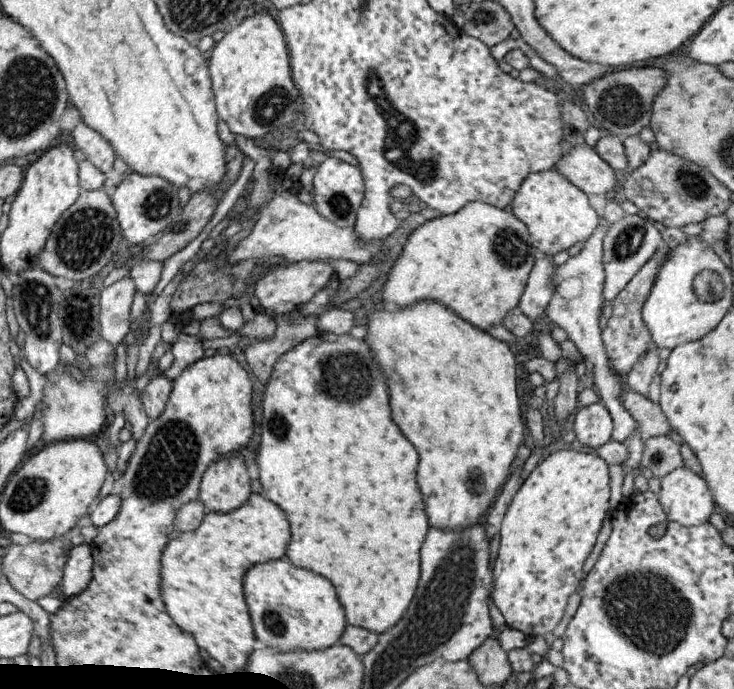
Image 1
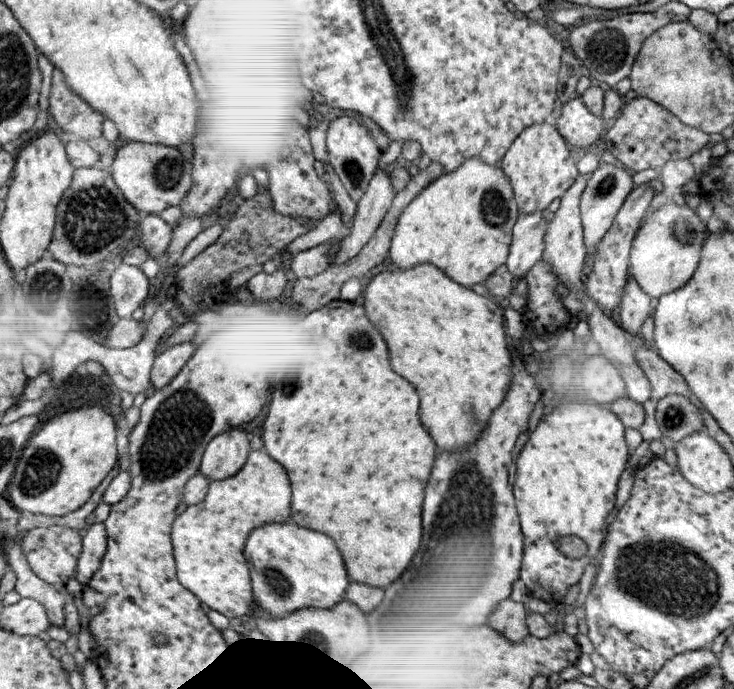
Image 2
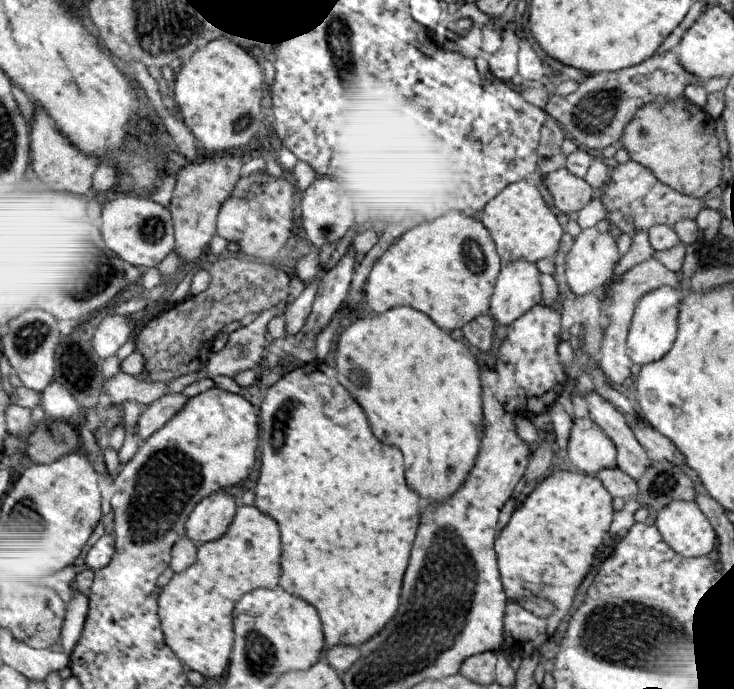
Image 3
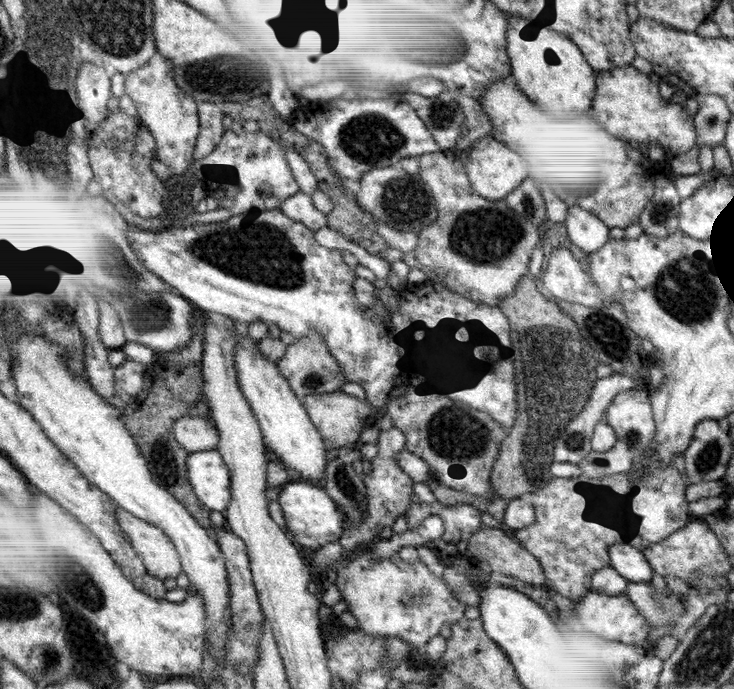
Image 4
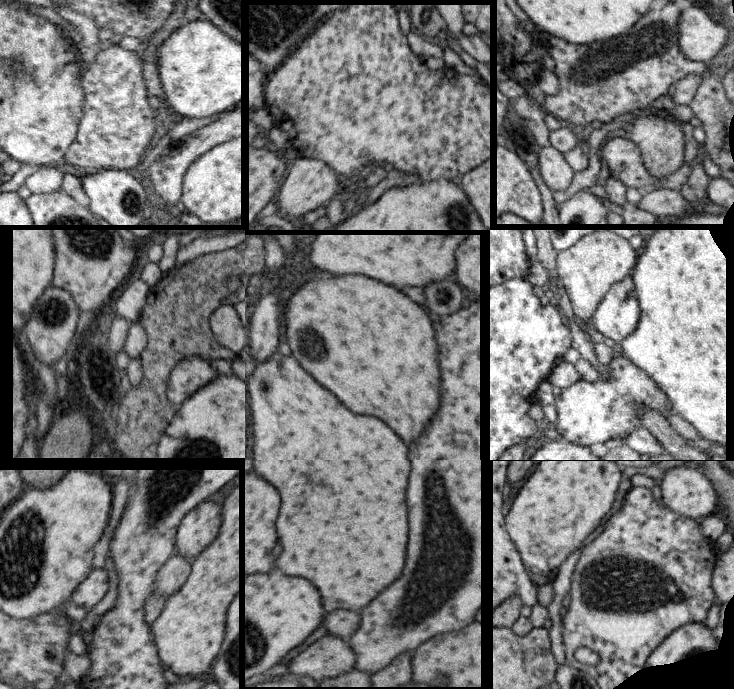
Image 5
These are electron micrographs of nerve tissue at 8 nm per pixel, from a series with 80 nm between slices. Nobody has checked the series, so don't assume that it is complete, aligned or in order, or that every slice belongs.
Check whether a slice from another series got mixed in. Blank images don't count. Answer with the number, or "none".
4

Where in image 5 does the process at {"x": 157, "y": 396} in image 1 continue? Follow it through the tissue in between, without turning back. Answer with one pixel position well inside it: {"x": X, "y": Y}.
{"x": 190, "y": 375}

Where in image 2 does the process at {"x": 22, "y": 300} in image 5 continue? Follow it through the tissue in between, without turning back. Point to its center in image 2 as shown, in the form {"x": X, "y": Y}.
{"x": 42, "y": 173}

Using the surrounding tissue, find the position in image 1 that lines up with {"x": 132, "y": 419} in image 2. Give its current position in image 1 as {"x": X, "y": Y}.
{"x": 123, "y": 447}

